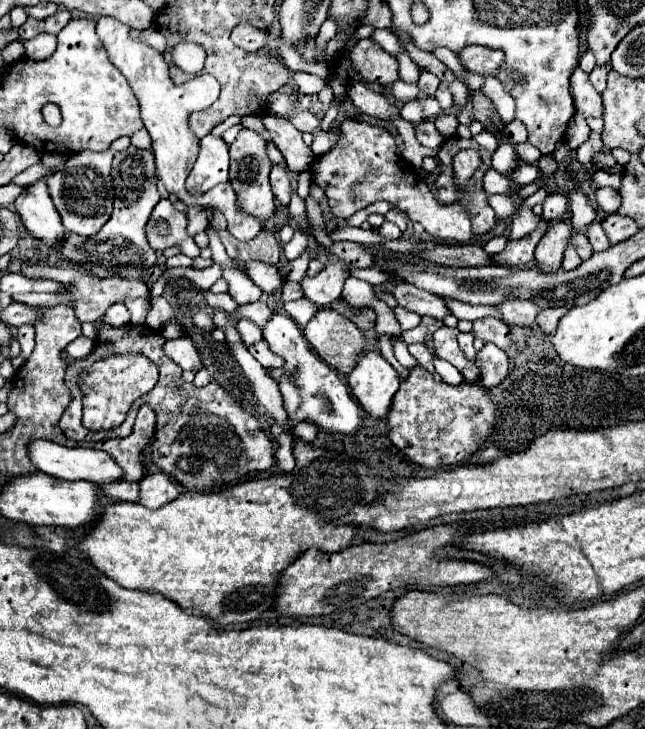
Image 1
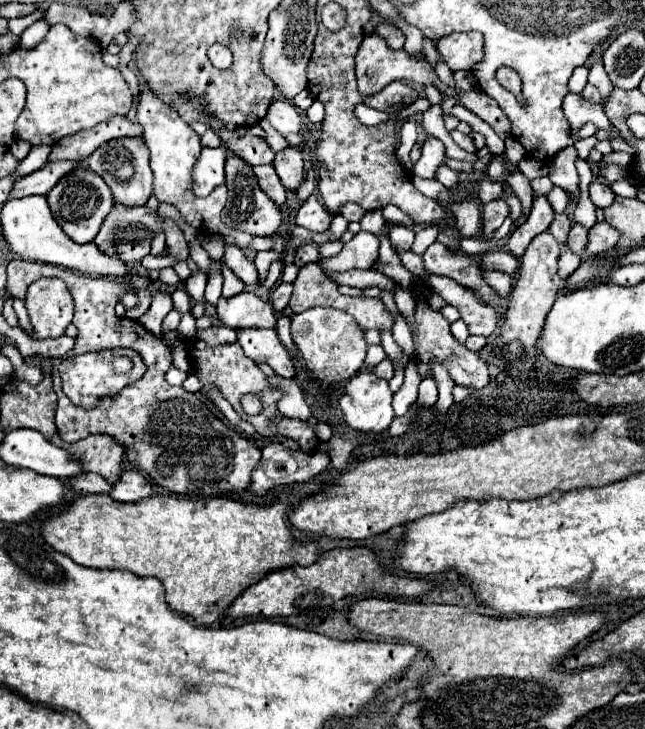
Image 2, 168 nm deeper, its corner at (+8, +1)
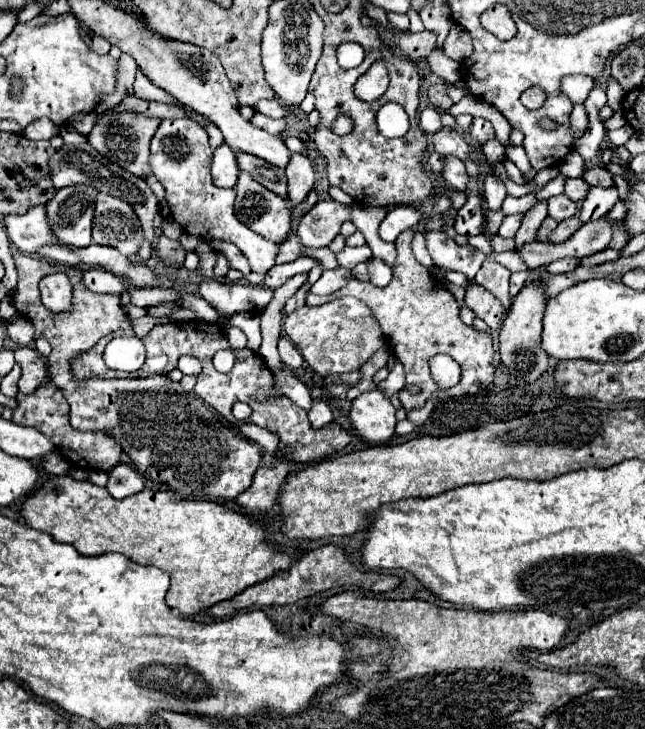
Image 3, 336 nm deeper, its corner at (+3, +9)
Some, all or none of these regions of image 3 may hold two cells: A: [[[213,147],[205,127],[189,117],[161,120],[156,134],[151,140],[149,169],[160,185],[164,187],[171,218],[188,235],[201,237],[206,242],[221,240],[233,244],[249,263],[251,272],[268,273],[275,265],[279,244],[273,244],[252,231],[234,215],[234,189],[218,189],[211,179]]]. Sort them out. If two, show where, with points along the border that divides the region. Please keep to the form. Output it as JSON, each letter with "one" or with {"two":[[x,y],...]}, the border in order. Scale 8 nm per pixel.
{"A":"one"}

